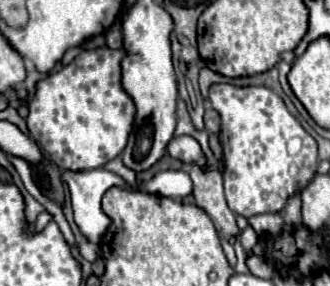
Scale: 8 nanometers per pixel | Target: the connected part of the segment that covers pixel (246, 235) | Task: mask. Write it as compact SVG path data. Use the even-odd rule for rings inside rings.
M247 226L239 236L239 241L243 248L247 251L251 251L253 247L256 245L259 237L253 229L251 229L251 226Z

